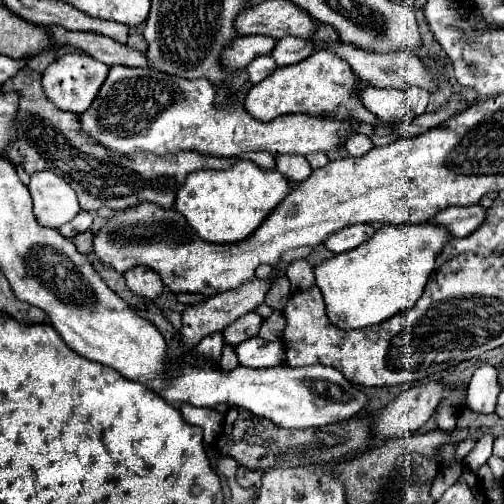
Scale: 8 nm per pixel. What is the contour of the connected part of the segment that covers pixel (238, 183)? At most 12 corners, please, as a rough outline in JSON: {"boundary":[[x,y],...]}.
{"boundary":[[237,160],[189,174],[175,208],[203,240],[251,236],[291,190]]}

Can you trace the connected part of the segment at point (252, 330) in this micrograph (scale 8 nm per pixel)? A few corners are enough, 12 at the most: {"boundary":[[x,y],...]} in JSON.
{"boundary":[[247,312],[223,330],[225,344],[257,336],[261,316]]}

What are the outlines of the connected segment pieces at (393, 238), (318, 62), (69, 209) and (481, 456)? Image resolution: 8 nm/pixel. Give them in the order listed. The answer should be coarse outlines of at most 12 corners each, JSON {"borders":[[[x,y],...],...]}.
{"borders":[[[383,226],[315,266],[327,318],[379,324],[419,300],[449,232]],[[335,52],[277,68],[243,104],[259,122],[285,114],[349,116],[357,76]],[[35,172],[29,192],[37,222],[61,228],[81,212],[71,186]],[[483,436],[463,460],[475,474],[491,458],[493,436]]]}

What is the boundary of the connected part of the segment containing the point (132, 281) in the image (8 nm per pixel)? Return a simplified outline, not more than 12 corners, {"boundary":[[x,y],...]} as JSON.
{"boundary":[[151,268],[127,270],[127,288],[137,296],[155,300],[163,282]]}

